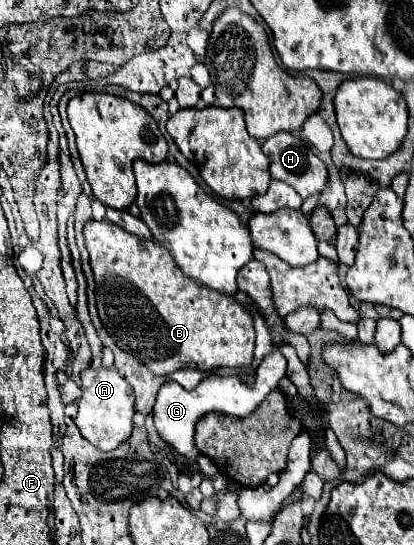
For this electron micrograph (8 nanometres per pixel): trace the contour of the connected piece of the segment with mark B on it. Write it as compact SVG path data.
M86 221L84 241L90 253L90 267L96 281L98 315L122 351L146 363L154 375L170 375L182 367L194 367L200 371L210 371L216 367L248 371L252 367L256 339L254 319L230 295L194 283L194 279L178 271L172 255L158 241L138 239L110 221Z

